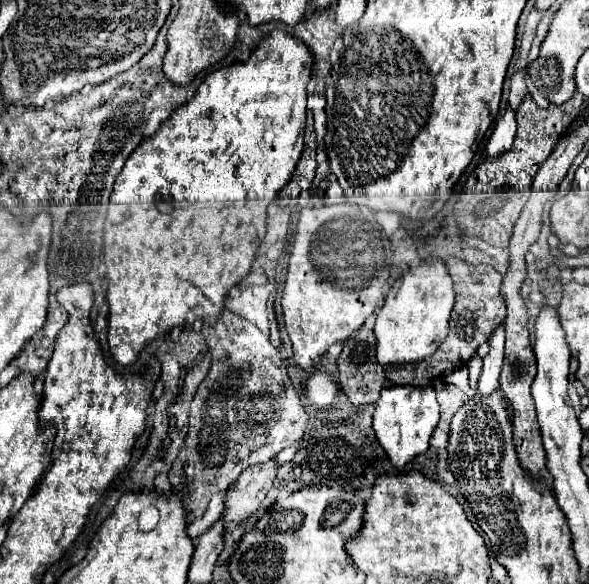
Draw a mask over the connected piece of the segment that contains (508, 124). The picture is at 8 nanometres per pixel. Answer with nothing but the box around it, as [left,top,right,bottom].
[485,109,517,157]

